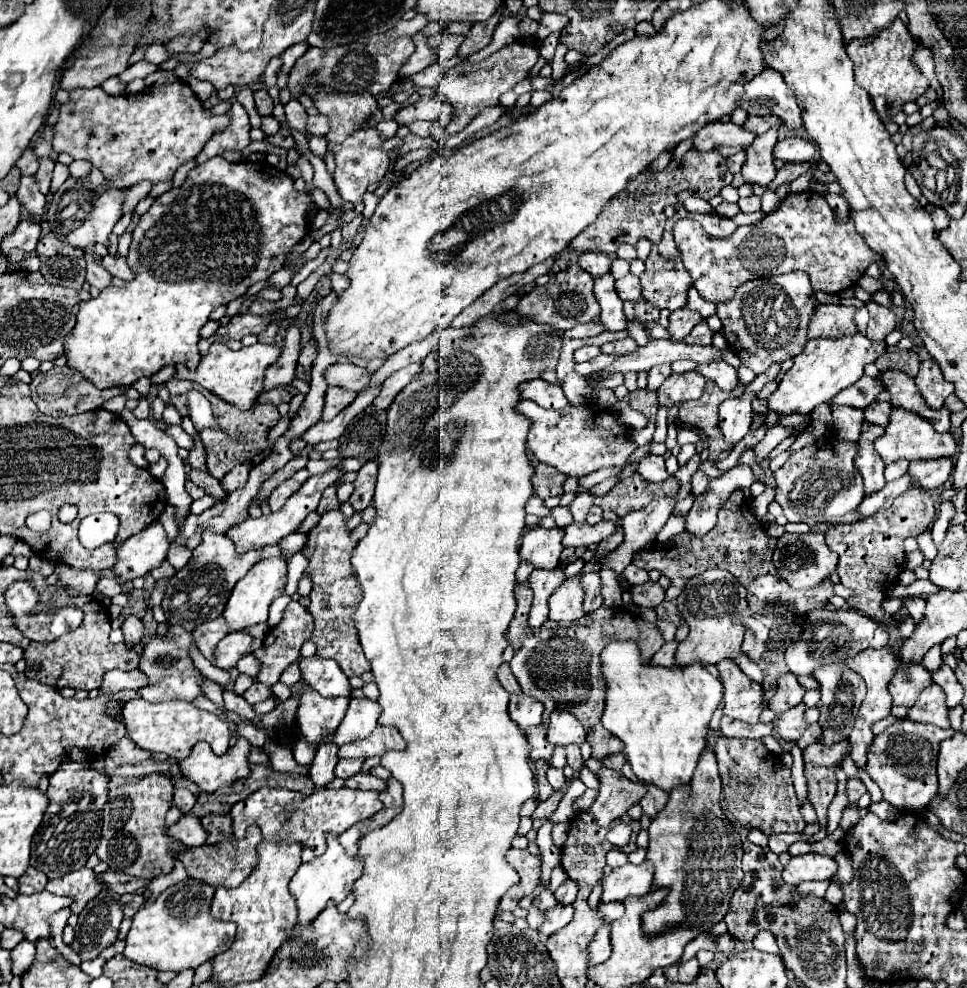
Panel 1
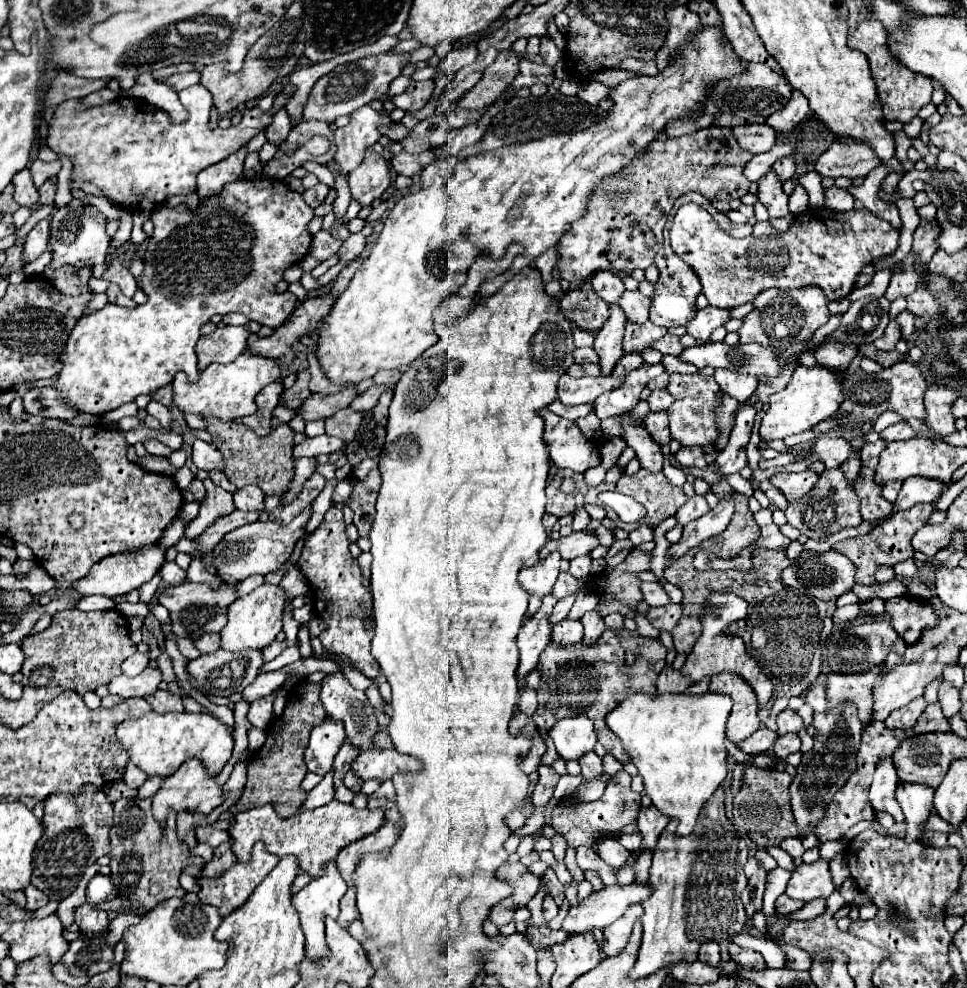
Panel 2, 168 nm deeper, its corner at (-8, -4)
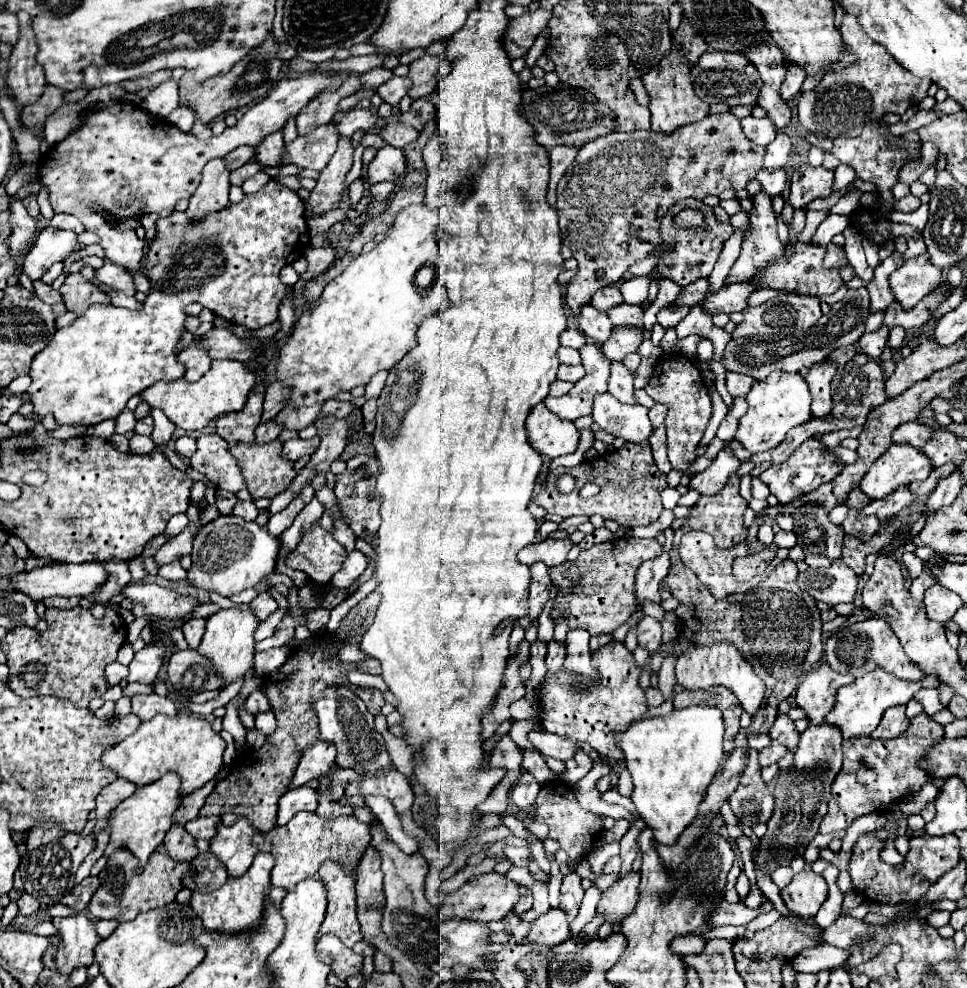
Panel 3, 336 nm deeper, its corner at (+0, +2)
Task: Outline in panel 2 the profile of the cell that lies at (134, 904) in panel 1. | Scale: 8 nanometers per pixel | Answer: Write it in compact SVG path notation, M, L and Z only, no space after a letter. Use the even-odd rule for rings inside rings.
M117 914L117 918L113 918L111 924L109 924L109 946L115 946L115 944L121 940L123 932L125 932L129 926L137 924L139 920L141 920L141 916L137 918L135 914Z

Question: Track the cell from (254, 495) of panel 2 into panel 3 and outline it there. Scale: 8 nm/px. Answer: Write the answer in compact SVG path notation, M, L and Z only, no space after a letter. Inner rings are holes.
M237 500L235 508L233 508L233 514L241 516L245 520L255 520L257 514L259 514L259 510L257 510L257 506L255 506L253 500Z

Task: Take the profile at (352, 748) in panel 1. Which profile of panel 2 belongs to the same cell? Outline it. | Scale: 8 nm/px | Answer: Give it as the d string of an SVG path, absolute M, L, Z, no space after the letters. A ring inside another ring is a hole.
M395 748L391 750L369 750L369 752L361 752L357 756L357 760L353 762L353 770L355 774L367 782L367 780L391 780L393 774L401 772L413 772L413 770L421 770L421 762L413 756L401 754Z

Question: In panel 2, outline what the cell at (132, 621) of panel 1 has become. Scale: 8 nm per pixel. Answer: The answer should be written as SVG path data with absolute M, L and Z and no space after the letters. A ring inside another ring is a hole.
M135 652L129 660L123 662L121 670L123 670L125 676L137 676L137 674L141 674L141 672L145 670L147 664L149 664L149 654L139 654L139 652Z

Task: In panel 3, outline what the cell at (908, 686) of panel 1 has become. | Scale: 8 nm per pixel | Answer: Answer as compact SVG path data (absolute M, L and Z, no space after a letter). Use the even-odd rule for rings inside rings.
M899 704L899 706L889 708L883 714L877 730L873 730L871 736L873 738L893 738L893 736L899 736L901 732L905 732L907 726L909 726L909 718L905 716L905 706Z

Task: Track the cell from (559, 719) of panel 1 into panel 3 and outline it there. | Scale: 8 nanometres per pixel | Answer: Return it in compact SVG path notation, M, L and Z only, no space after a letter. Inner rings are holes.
M531 730L529 732L529 742L545 756L551 756L551 758L559 758L559 760L569 760L575 756L577 752L577 742L575 740L569 740L569 738L563 738L563 736L557 736L557 734L551 734L547 730Z

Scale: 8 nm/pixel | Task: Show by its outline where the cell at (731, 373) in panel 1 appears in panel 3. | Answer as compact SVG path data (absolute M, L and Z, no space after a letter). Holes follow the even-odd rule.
M727 372L725 376L725 386L731 396L745 396L751 390L751 384L753 384L753 378L749 378L747 374Z

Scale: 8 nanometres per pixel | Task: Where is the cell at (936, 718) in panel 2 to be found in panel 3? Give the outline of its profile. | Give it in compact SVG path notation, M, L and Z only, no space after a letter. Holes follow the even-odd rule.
M921 712L919 716L915 716L909 722L909 728L897 738L887 740L887 738L873 738L873 736L855 736L855 738L843 740L843 768L831 786L829 812L823 818L819 832L831 834L837 830L845 830L855 818L859 818L863 814L891 810L891 806L895 802L899 802L907 790L919 792L919 788L929 780L929 776L925 776L925 772L921 772L921 768L917 768L917 760L921 760L921 756L925 754L925 748L929 748L929 744L935 744L937 740L941 740L941 736L943 736L943 726L933 722L929 714Z

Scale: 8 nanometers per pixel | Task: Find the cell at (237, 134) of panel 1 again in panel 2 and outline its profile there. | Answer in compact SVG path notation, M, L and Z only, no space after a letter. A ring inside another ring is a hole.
M241 148L235 154L231 154L229 158L225 158L221 162L205 168L203 172L199 172L199 176L197 176L199 200L205 202L205 198L211 198L213 194L219 194L225 184L239 180L241 174L243 174L245 156L247 156L247 150Z

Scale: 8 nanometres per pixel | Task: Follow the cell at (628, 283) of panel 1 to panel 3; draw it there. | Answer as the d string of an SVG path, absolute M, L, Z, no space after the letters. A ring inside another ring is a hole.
M619 304L607 312L615 326L639 326L643 328L643 306L641 304Z

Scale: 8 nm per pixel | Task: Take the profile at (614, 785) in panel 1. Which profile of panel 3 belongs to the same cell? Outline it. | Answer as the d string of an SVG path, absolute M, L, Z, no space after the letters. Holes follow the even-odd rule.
M549 782L541 788L537 802L531 810L531 816L549 826L549 838L555 838L559 842L559 846L563 850L567 850L571 862L577 862L579 856L589 854L593 850L593 842L597 840L597 834L603 830L603 818L593 812L583 810L579 806L573 790L561 782Z

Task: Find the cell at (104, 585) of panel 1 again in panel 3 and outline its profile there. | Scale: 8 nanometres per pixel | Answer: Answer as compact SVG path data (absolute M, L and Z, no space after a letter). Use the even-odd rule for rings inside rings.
M49 598L45 600L45 606L57 606L57 608L75 608L79 606L79 598Z

